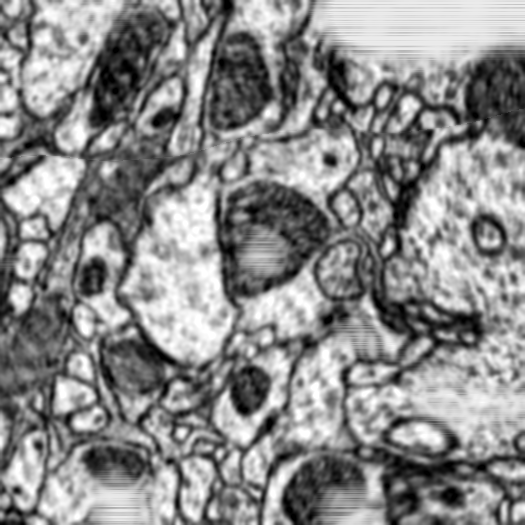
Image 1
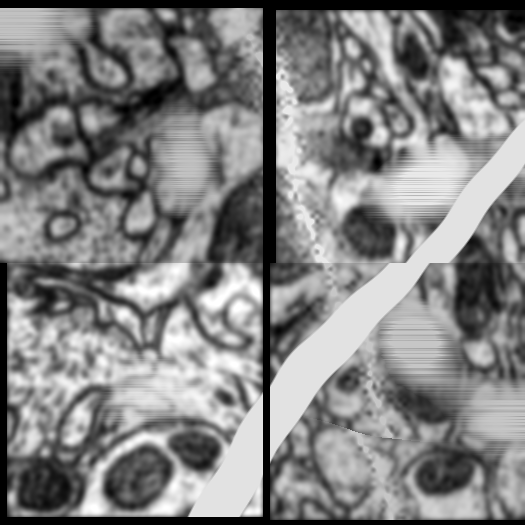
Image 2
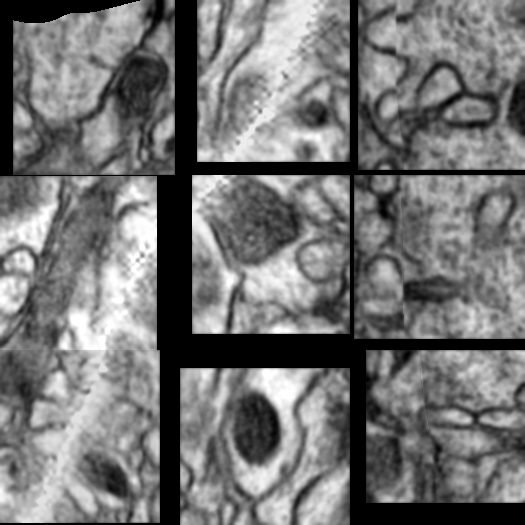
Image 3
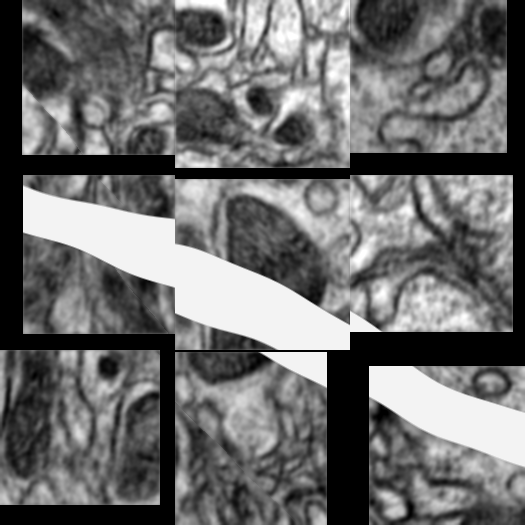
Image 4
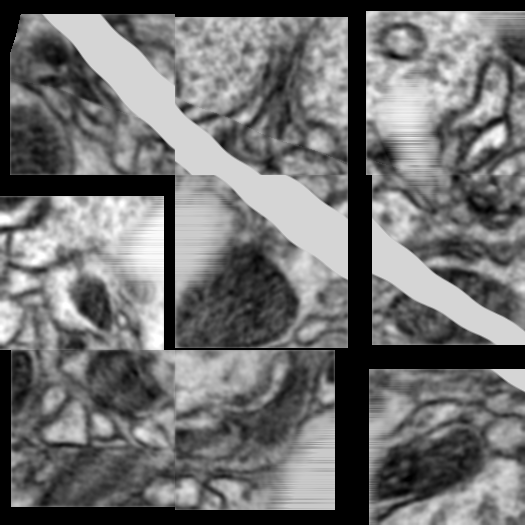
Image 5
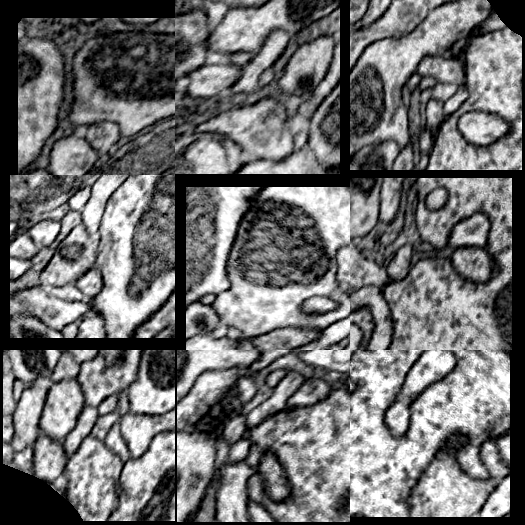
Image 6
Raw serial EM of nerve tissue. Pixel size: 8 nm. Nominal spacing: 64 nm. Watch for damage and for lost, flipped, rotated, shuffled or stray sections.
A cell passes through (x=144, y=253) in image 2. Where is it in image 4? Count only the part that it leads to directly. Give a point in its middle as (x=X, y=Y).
(x=355, y=300)

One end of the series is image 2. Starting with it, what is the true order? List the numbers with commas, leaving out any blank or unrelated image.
2, 4, 5, 1, 3, 6

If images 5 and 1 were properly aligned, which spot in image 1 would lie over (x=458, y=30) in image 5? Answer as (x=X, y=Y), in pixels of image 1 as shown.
(x=503, y=176)

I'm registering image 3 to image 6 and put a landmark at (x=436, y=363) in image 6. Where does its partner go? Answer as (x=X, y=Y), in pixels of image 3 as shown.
(x=493, y=216)

